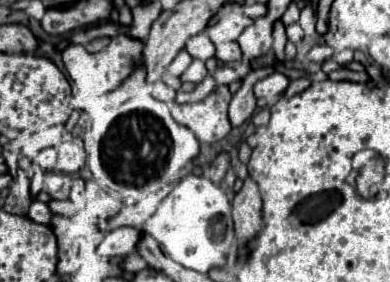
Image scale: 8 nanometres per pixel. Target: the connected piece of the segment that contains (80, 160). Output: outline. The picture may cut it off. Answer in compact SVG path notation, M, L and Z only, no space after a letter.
M73 138L65 144L61 144L57 148L59 152L59 162L57 162L57 170L71 174L83 168L85 164L85 150L83 150L83 140L81 138Z

